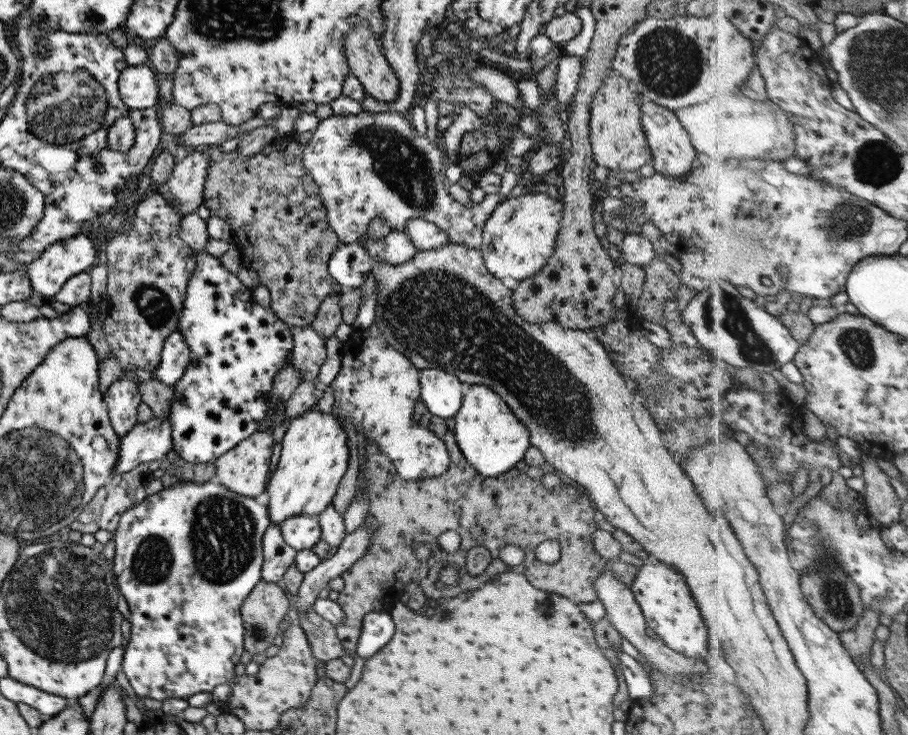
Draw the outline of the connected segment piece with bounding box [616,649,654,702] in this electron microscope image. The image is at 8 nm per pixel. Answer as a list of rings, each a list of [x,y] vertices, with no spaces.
[[[622,649],[617,651],[616,657],[620,660],[620,666],[626,678],[630,702],[635,699],[654,696],[654,683],[652,683],[649,672],[646,672],[636,659],[622,651]]]

